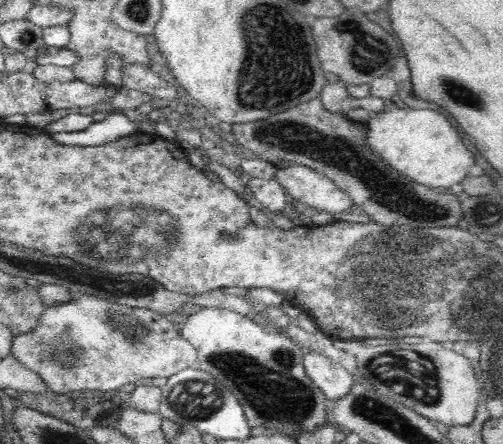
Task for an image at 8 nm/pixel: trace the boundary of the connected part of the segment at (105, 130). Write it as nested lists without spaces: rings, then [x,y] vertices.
[[[109,109],[103,119],[94,121],[85,131],[49,133],[49,136],[61,145],[95,147],[133,135],[136,131],[136,123],[125,114],[120,110]]]

